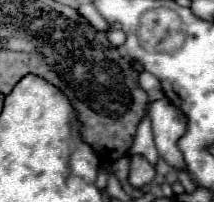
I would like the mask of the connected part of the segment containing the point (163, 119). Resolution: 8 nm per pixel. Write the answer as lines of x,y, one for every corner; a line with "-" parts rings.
159,99
151,103
149,117
153,123
153,135
159,155
175,169
185,169
185,159
177,141
187,131
187,117
181,109
171,105
167,99

